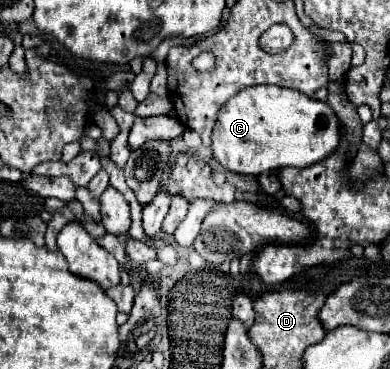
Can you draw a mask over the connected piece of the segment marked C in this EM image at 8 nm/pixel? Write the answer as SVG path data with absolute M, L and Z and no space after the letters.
M253 85L233 95L217 113L211 133L213 159L227 171L261 175L279 167L309 167L339 145L339 119L327 103L275 85Z

